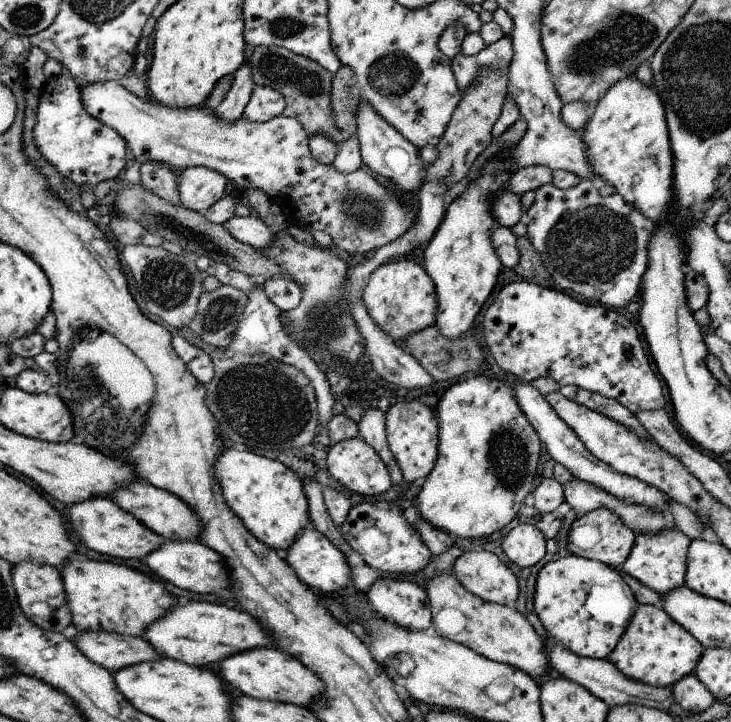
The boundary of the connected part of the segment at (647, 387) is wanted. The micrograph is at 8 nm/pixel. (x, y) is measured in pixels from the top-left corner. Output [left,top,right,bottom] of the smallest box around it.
[484,280,666,414]

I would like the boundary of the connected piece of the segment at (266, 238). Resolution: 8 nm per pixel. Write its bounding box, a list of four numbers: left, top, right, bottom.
[221,214,276,250]

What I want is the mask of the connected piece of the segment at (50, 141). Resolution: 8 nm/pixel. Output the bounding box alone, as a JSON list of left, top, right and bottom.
[33,73,130,188]

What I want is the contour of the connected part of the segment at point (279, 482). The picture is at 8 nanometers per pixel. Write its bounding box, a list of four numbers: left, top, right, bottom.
[216,450,310,552]

